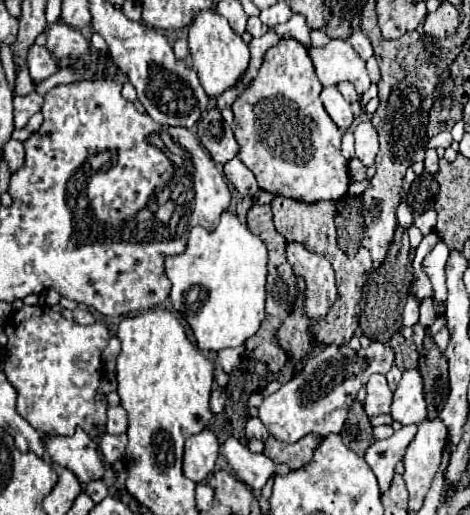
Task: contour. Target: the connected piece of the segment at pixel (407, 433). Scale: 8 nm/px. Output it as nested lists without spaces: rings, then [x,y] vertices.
[[[403,426],[401,430],[397,430],[391,438],[385,440],[377,440],[365,454],[365,462],[371,466],[371,470],[375,472],[377,480],[379,480],[379,488],[381,494],[385,494],[389,490],[389,484],[393,480],[395,474],[395,466],[397,462],[403,460],[405,450],[409,446],[409,442],[413,440],[417,428],[415,426]]]

